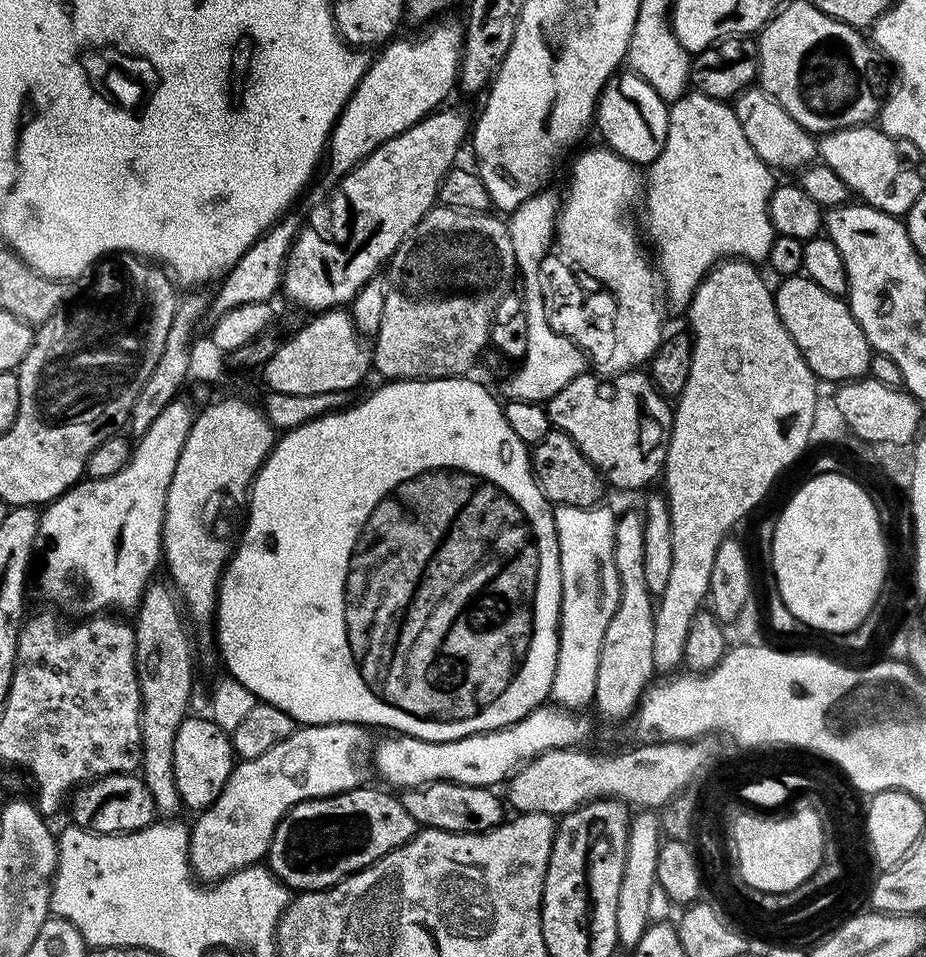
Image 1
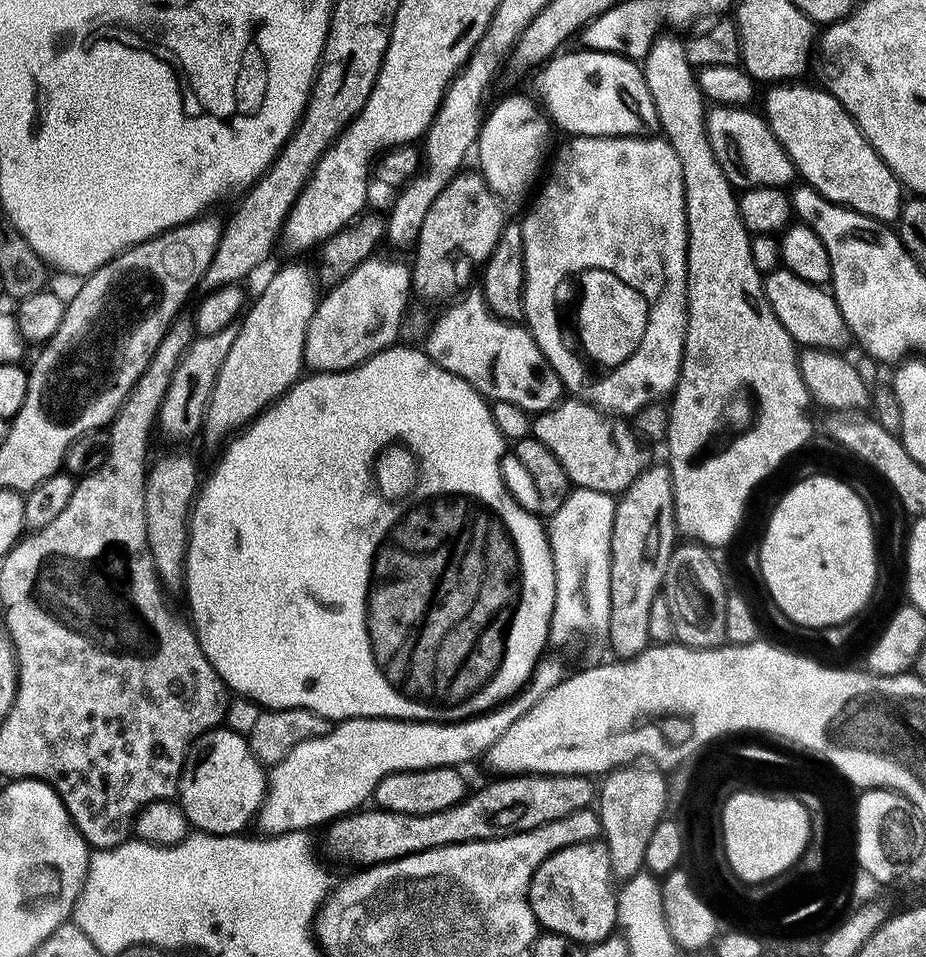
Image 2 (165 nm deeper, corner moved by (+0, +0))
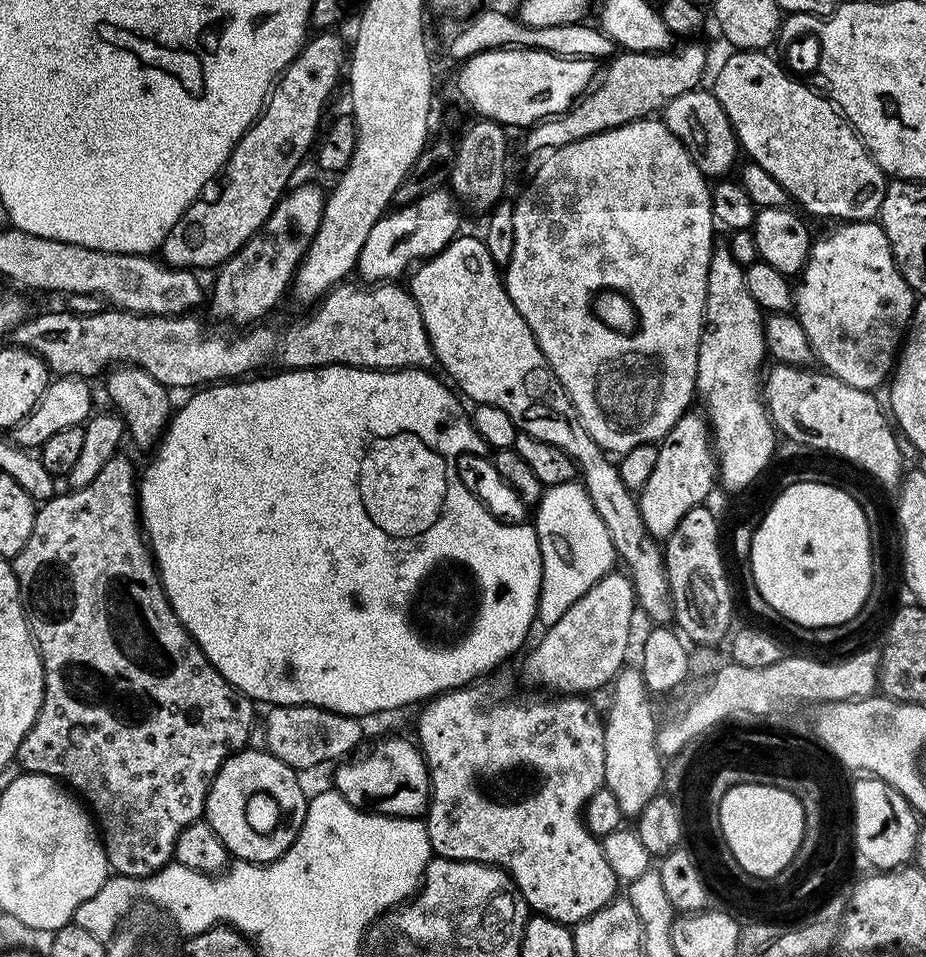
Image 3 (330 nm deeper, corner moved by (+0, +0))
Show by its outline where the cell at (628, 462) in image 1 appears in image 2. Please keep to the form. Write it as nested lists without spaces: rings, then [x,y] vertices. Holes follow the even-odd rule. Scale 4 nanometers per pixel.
[[[583,398],[561,399],[560,403],[556,404],[550,410],[539,413],[539,415],[537,415],[532,421],[531,435],[536,436],[538,438],[538,442],[542,442],[542,446],[546,446],[546,450],[550,450],[550,454],[554,454],[554,458],[558,458],[558,462],[562,466],[562,470],[566,470],[569,485],[575,486],[576,488],[598,490],[599,492],[607,492],[609,494],[622,494],[630,486],[630,482],[634,482],[634,478],[638,478],[638,474],[642,474],[645,468],[649,467],[650,464],[650,459],[648,460],[649,449],[645,447],[640,437],[632,431],[627,419],[621,418],[615,414],[602,412]]]

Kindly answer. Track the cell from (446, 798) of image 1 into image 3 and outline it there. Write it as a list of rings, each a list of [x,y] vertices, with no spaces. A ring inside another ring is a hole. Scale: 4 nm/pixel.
[[[392,736],[382,741],[369,756],[341,763],[337,767],[341,768],[336,772],[335,791],[346,798],[350,806],[360,808],[363,812],[375,812],[378,816],[423,817],[432,794],[432,780],[419,747],[411,739],[408,740]]]

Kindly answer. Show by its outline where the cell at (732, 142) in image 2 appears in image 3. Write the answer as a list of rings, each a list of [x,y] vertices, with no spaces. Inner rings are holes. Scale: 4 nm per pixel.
[[[697,90],[687,92],[686,94],[678,94],[678,98],[674,98],[669,104],[662,109],[662,119],[664,125],[672,131],[678,138],[678,142],[682,142],[682,146],[690,154],[690,158],[698,166],[698,170],[706,178],[724,178],[729,175],[728,172],[732,167],[735,169],[736,155],[741,155],[742,149],[740,143],[736,141],[734,130],[730,126],[730,118],[726,118],[726,110],[722,110],[722,106],[718,102],[715,91]]]

